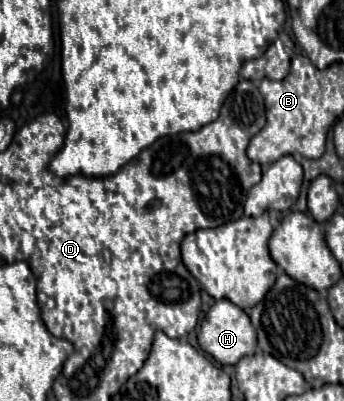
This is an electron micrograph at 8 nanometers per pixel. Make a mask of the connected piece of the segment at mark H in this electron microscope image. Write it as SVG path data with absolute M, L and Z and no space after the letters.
M222 299L222 301L216 301L210 307L210 311L206 313L204 321L200 323L198 343L200 348L204 349L208 355L212 355L218 363L222 363L222 365L236 365L238 359L242 359L246 355L254 355L257 335L255 328L250 323L250 317L240 307L236 307L234 303Z

